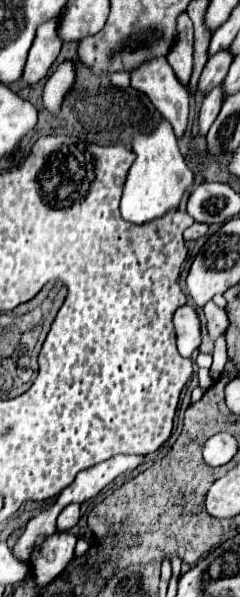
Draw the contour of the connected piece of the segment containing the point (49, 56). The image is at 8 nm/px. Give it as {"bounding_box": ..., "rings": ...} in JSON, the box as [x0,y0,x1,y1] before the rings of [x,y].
{"bounding_box":[20,19,62,85],"rings":[[[52,19],[38,27],[36,39],[32,43],[32,49],[28,53],[28,59],[26,59],[22,77],[20,77],[24,83],[34,85],[40,79],[44,79],[48,69],[56,61],[60,47],[62,47],[62,41],[56,35],[56,27],[58,27],[58,19]]]}

